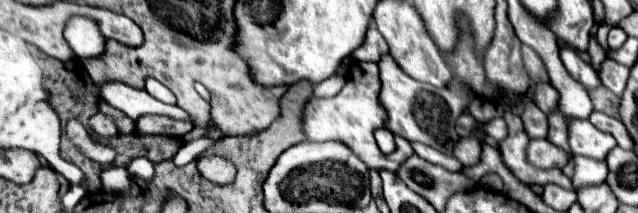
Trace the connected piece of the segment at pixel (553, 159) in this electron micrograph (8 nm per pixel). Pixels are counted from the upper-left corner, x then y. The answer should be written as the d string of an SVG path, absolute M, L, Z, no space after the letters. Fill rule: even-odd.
M534 139L526 147L526 161L536 169L552 169L564 167L568 163L568 155L564 155L560 147L552 147L546 139Z

